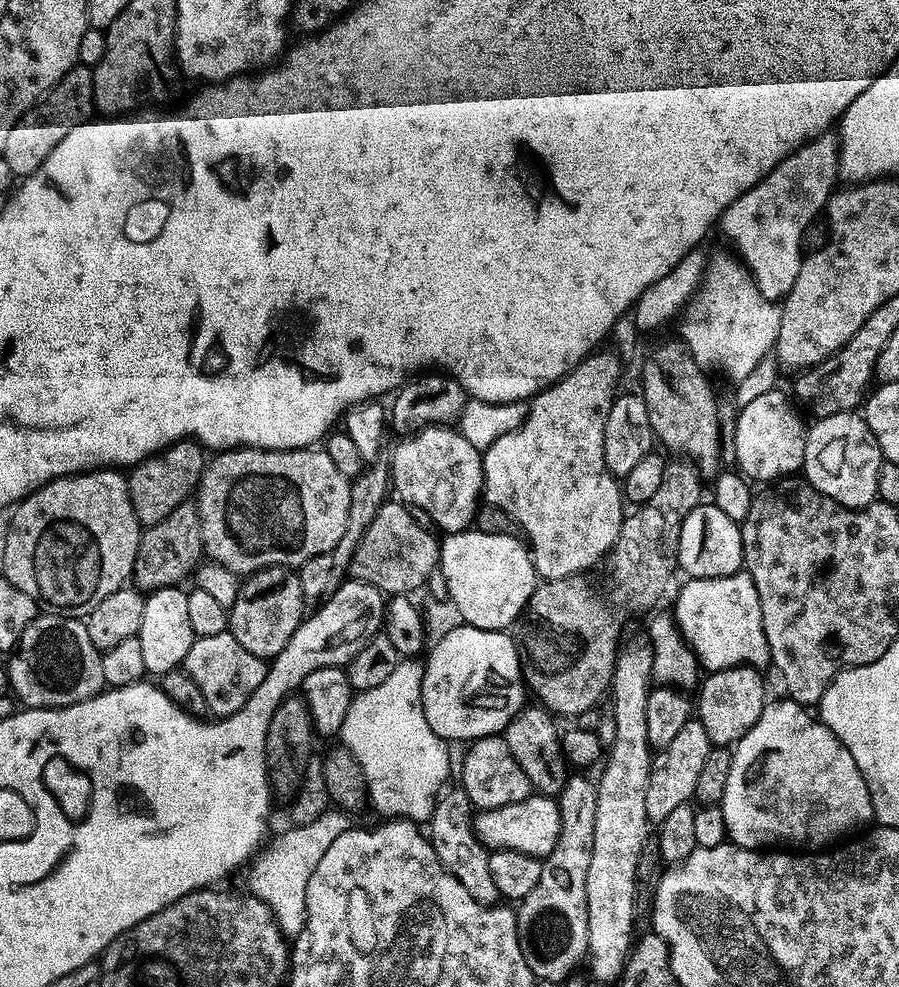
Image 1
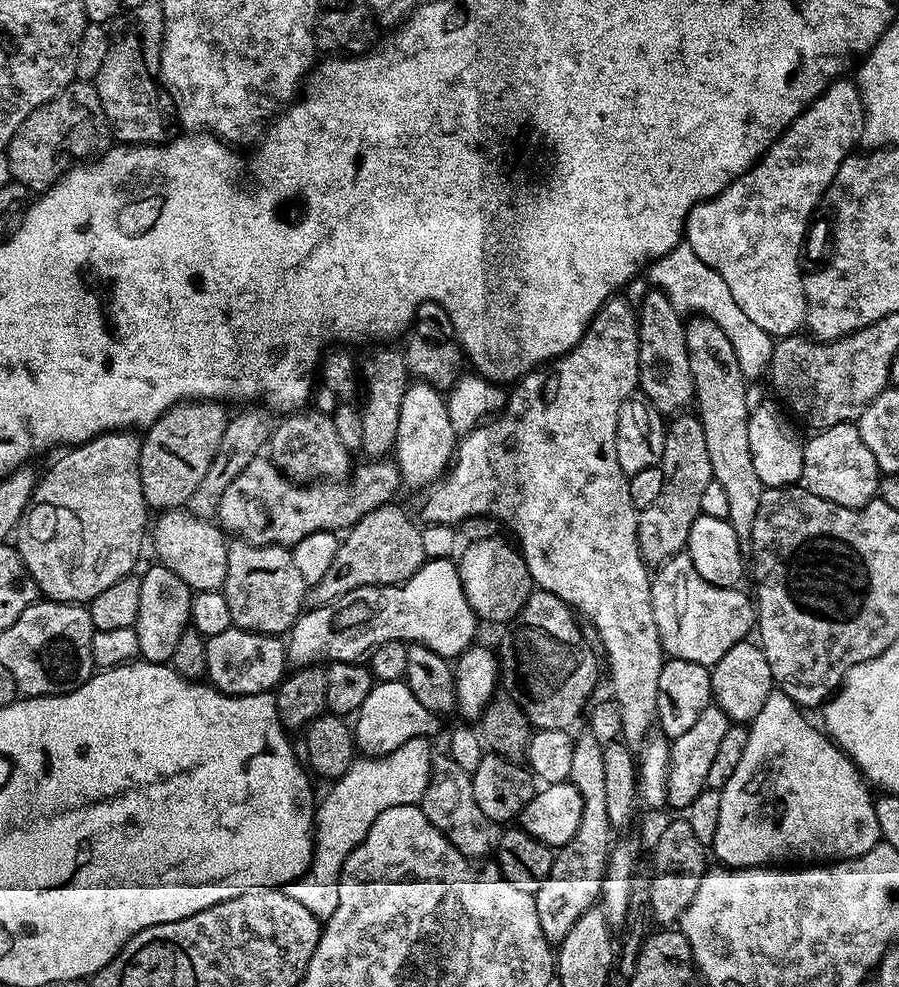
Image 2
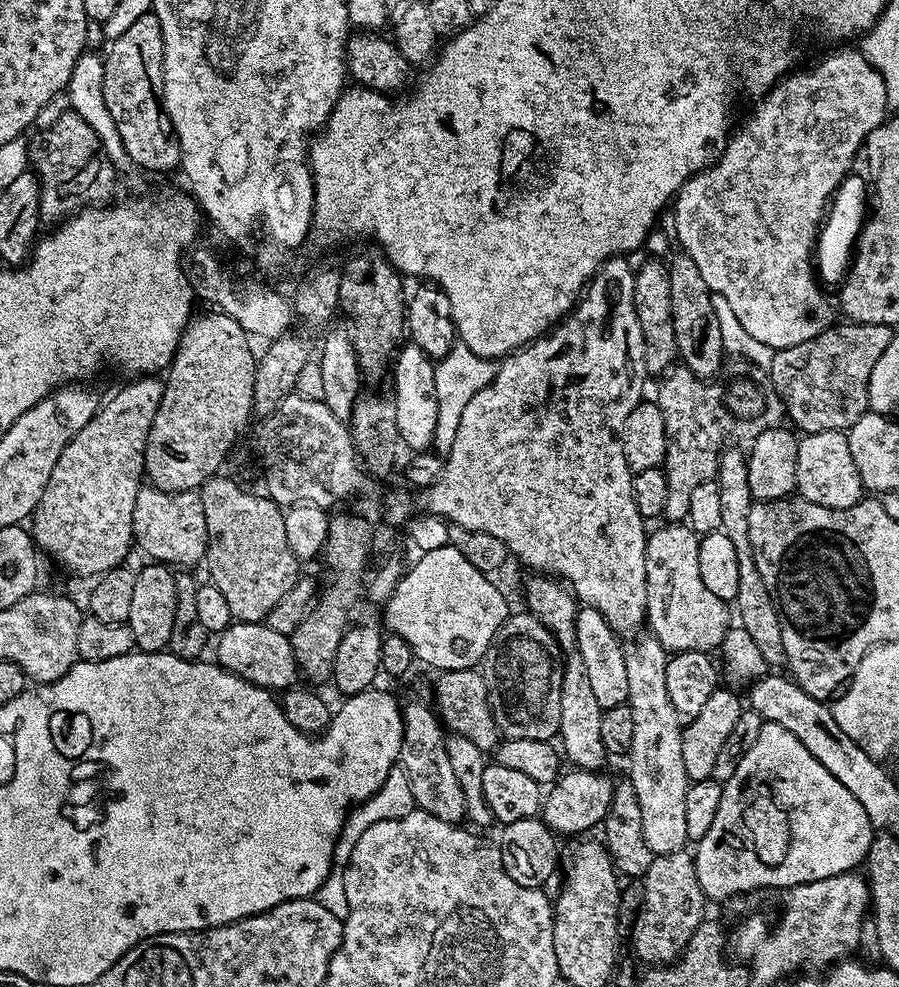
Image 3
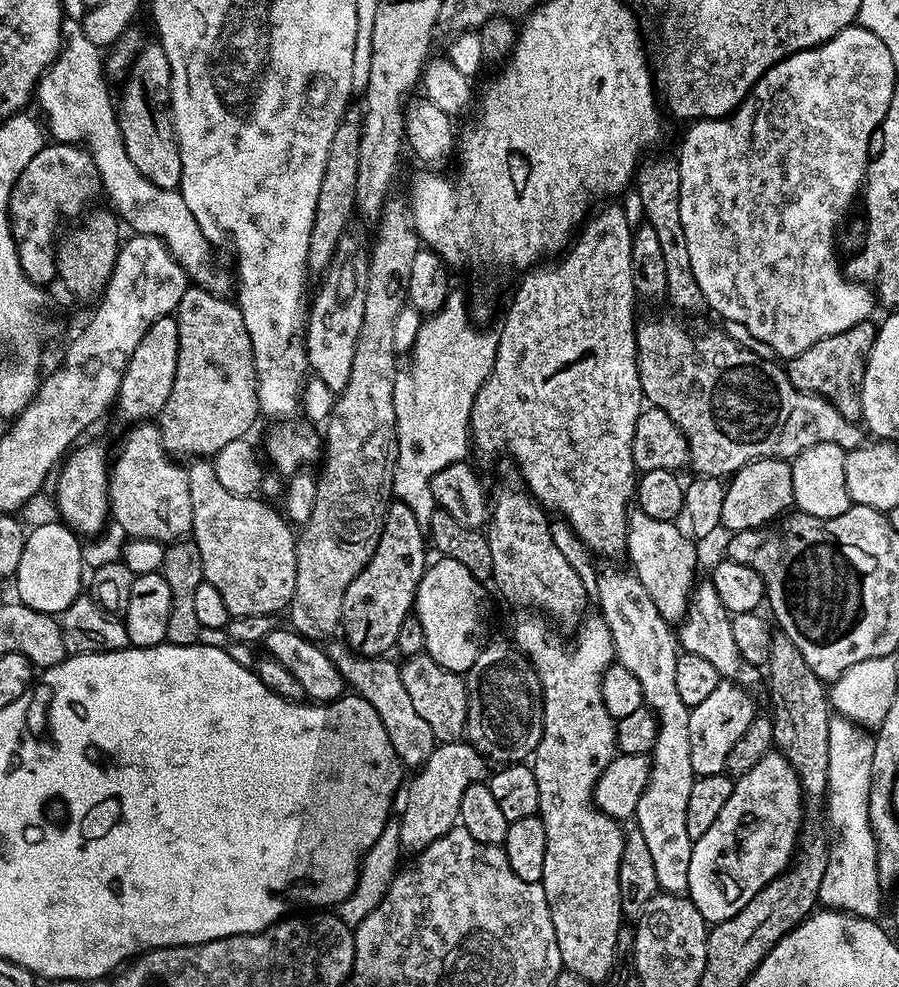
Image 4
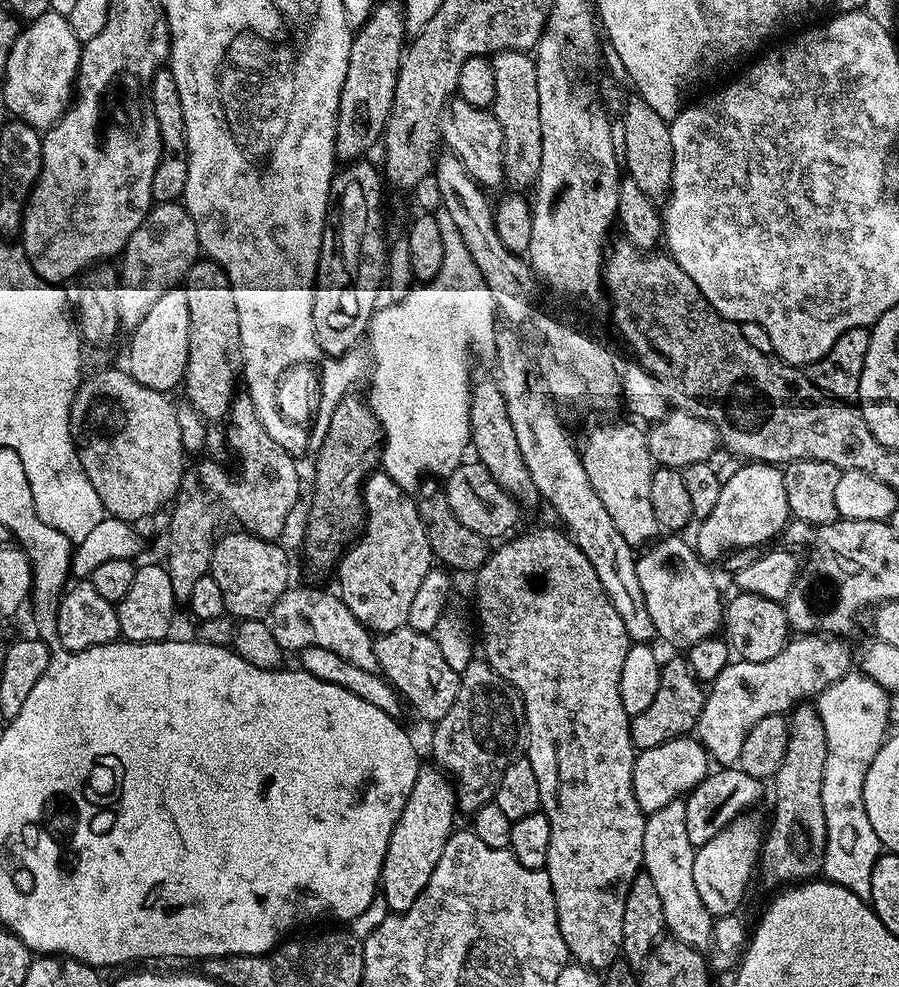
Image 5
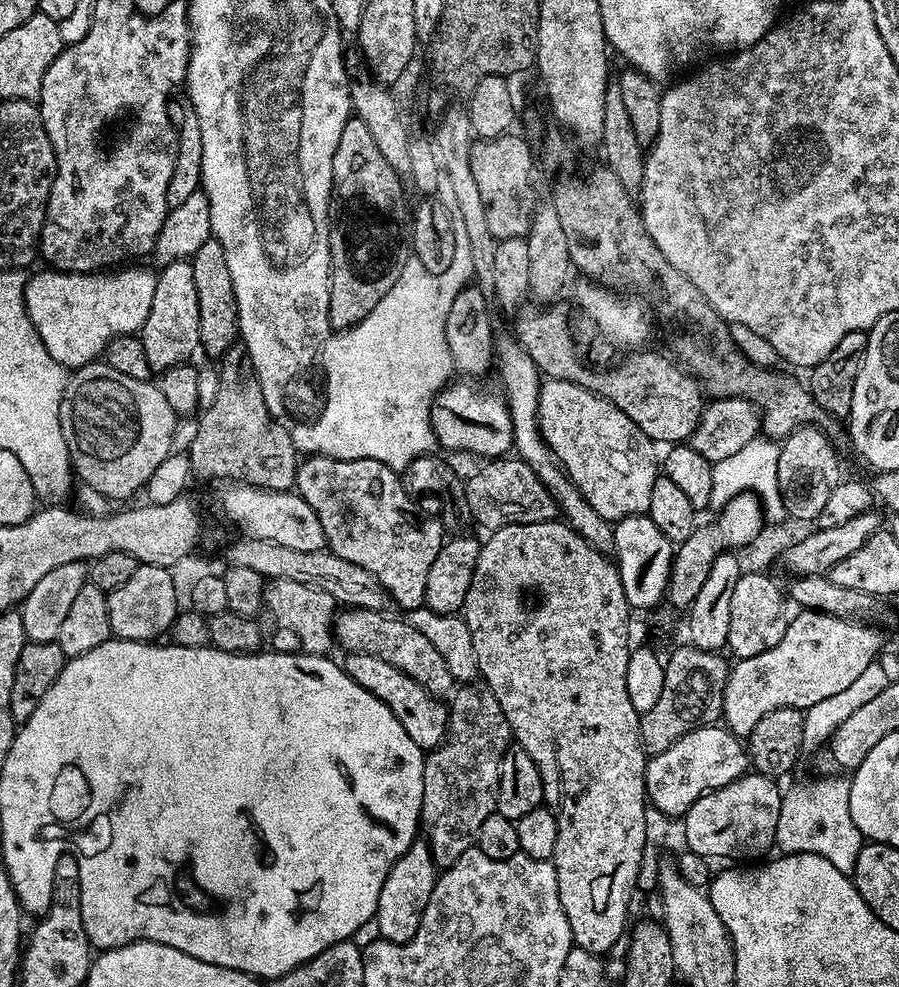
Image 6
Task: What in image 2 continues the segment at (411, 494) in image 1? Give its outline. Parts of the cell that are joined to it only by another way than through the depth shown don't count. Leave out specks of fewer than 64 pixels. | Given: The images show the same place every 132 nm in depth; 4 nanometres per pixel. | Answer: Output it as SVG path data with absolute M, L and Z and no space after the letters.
M423 382L409 383L402 394L402 408L398 410L398 434L394 459L405 489L423 490L444 475L454 456L458 433L450 426L448 406L439 389Z

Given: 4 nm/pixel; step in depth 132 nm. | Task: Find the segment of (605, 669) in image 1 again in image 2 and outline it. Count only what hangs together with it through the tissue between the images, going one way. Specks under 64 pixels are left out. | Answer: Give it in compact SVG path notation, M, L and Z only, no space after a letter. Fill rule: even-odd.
M680 414L667 421L664 449L658 465L664 471L662 494L658 494L657 500L650 502L650 506L646 506L638 516L636 537L642 558L649 566L665 564L671 556L687 549L690 526L701 515L702 490L712 479L699 419L695 415L684 415L688 414ZM533 590L507 625L508 633L500 640L499 681L502 688L504 686L503 691L522 710L533 729L571 729L571 724L579 714L581 717L586 705L593 699L596 679L599 676L601 679L601 665L600 668L596 665L595 654L584 645L575 619L572 609L557 596Z

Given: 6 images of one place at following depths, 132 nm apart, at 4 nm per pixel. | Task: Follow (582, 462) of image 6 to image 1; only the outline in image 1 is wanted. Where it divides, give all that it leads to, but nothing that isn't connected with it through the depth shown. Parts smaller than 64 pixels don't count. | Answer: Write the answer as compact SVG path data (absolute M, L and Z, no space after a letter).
M747 571L732 576L683 581L676 596L674 619L684 641L692 646L701 669L717 672L751 666L761 670L770 664L766 634L762 630L762 610L758 590Z

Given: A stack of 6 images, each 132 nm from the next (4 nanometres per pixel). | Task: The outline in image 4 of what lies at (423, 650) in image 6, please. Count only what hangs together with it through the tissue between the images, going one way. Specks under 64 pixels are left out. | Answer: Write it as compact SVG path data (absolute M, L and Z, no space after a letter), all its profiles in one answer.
M428 655L410 656L400 664L402 686L406 686L414 707L418 709L418 715L427 722L430 730L434 730L437 741L459 741L464 736L468 709L464 676L461 673L451 672L446 665L439 664L434 657Z

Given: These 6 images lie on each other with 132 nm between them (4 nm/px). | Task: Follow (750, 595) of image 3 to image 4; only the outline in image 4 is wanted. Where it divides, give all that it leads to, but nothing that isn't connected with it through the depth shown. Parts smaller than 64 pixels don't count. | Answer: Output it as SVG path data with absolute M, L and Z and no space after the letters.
M783 634L773 635L766 665L766 688L772 691L770 715L775 751L787 758L800 780L800 790L809 801L825 799L830 766L830 692L825 681L810 670L802 650Z

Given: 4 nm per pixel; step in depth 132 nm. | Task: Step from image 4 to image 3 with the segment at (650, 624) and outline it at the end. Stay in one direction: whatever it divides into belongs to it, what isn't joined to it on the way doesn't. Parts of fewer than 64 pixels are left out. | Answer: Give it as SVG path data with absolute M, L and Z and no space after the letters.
M645 634L636 644L636 649L625 651L626 682L628 683L628 709L632 712L634 738L626 757L628 763L627 779L634 782L638 793L638 806L642 806L642 834L646 834L646 846L653 857L668 855L683 849L689 843L686 834L686 790L689 786L686 766L682 763L682 721L670 706L670 694L666 694L666 666L669 653L656 640L655 636Z

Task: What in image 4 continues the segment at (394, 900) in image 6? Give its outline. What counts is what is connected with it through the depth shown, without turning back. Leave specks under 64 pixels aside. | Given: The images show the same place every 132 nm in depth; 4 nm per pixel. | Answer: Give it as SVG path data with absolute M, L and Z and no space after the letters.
M440 742L430 758L415 769L412 781L407 781L404 809L398 812L401 849L419 854L430 842L442 838L451 828L457 827L462 806L462 794L466 786L487 781L490 768L484 755L467 742Z

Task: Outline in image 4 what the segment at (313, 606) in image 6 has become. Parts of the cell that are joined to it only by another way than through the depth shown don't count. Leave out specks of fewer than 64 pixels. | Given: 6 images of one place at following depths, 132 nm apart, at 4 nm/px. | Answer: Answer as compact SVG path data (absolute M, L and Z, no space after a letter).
M340 638L333 639L327 645L326 651L342 674L345 685L355 695L370 702L378 718L382 718L382 726L386 734L390 734L390 746L394 746L394 754L398 754L401 765L405 769L415 770L424 764L426 758L430 758L430 754L435 750L438 741L434 730L430 730L427 722L418 715L418 709L414 707L406 686L402 686L400 664L384 656L359 656Z

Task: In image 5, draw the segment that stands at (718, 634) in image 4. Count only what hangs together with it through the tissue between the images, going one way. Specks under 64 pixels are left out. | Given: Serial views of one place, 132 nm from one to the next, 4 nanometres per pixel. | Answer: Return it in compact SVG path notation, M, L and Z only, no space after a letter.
M676 534L657 539L644 550L649 552L641 551L637 555L636 569L642 598L646 598L646 611L650 614L650 622L654 622L657 637L687 650L721 631L726 604L723 599L720 601L720 588L716 585L715 574L708 569L711 568L709 561L703 560L689 541L687 544L680 539L684 538Z

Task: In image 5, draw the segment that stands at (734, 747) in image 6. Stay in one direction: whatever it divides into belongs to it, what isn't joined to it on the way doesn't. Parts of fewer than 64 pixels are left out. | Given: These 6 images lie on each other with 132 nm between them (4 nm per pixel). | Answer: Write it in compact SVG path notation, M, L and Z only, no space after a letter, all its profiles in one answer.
M691 735L662 742L662 746L645 748L637 751L632 771L634 798L638 798L638 806L646 814L657 812L662 810L662 806L670 806L670 802L687 797L693 788L697 788L706 779L709 771L708 751Z

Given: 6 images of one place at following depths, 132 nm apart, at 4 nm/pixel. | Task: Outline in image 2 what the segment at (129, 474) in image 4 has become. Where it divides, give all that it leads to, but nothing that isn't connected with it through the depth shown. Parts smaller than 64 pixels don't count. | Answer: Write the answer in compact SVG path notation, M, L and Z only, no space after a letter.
M164 510L157 516L160 517L157 520L155 517L150 528L150 548L152 544L155 559L174 570L193 592L221 591L226 578L229 546L225 533L212 520L203 520L187 510Z

